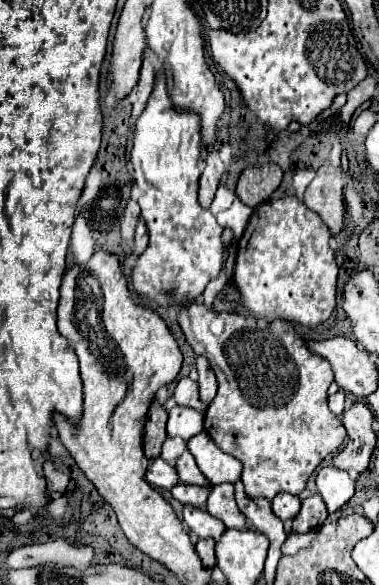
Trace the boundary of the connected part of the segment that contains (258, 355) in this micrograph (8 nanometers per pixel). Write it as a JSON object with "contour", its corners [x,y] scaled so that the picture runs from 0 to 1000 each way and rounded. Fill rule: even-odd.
{"contour":[[[504,515],[499,525],[478,525],[472,556],[488,569],[493,586],[520,607],[551,614],[573,641],[573,675],[541,703],[541,737],[562,754],[615,781],[641,791],[636,822],[657,850],[720,853],[736,839],[789,846],[815,812],[847,795],[847,788],[884,774],[916,737],[894,713],[884,713],[863,696],[863,662],[879,651],[879,631],[863,614],[826,607],[794,576],[784,576],[768,549],[699,549],[673,542],[646,542],[625,535],[573,535],[546,528],[530,515]],[[773,624],[778,624],[778,672],[773,672]]]}

